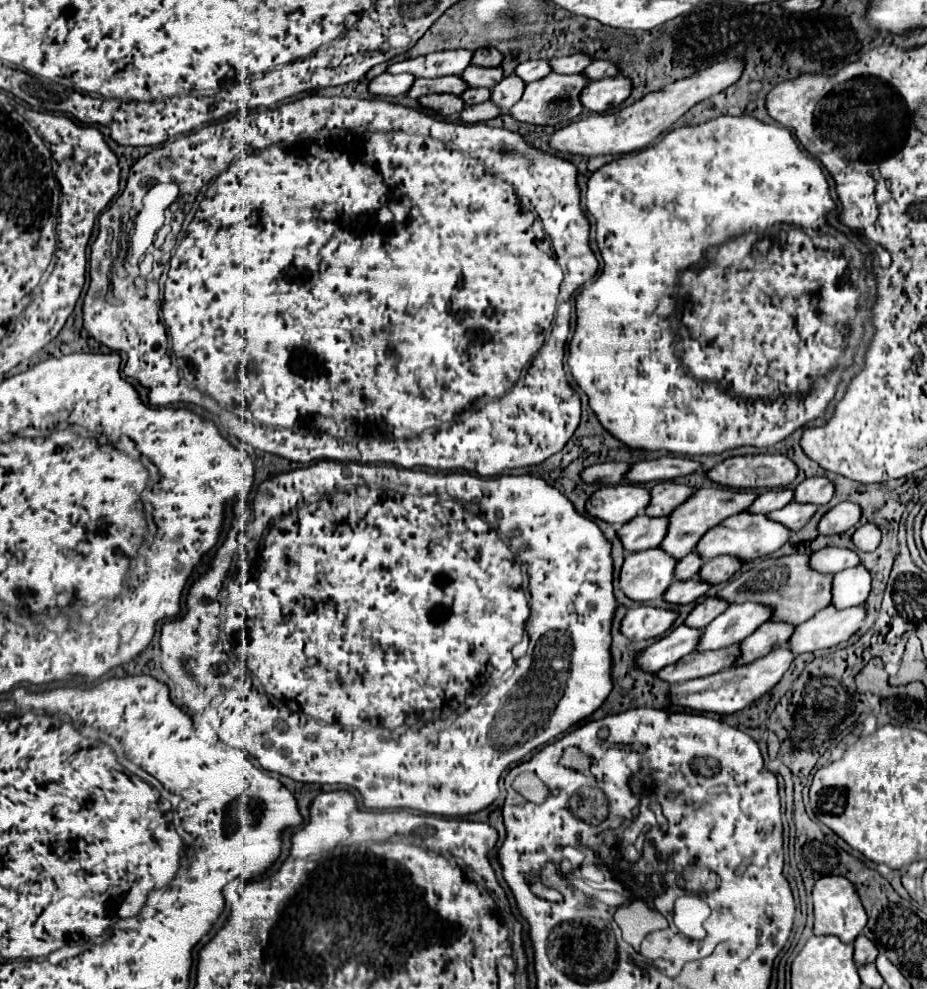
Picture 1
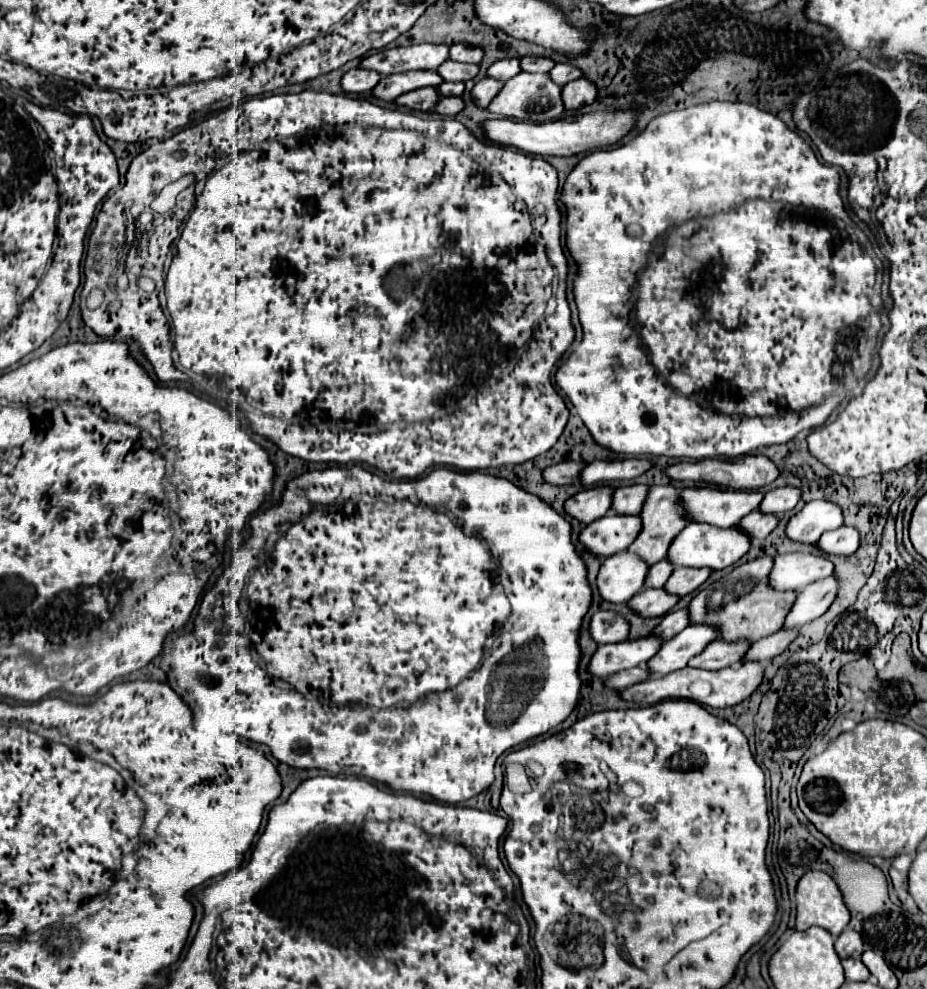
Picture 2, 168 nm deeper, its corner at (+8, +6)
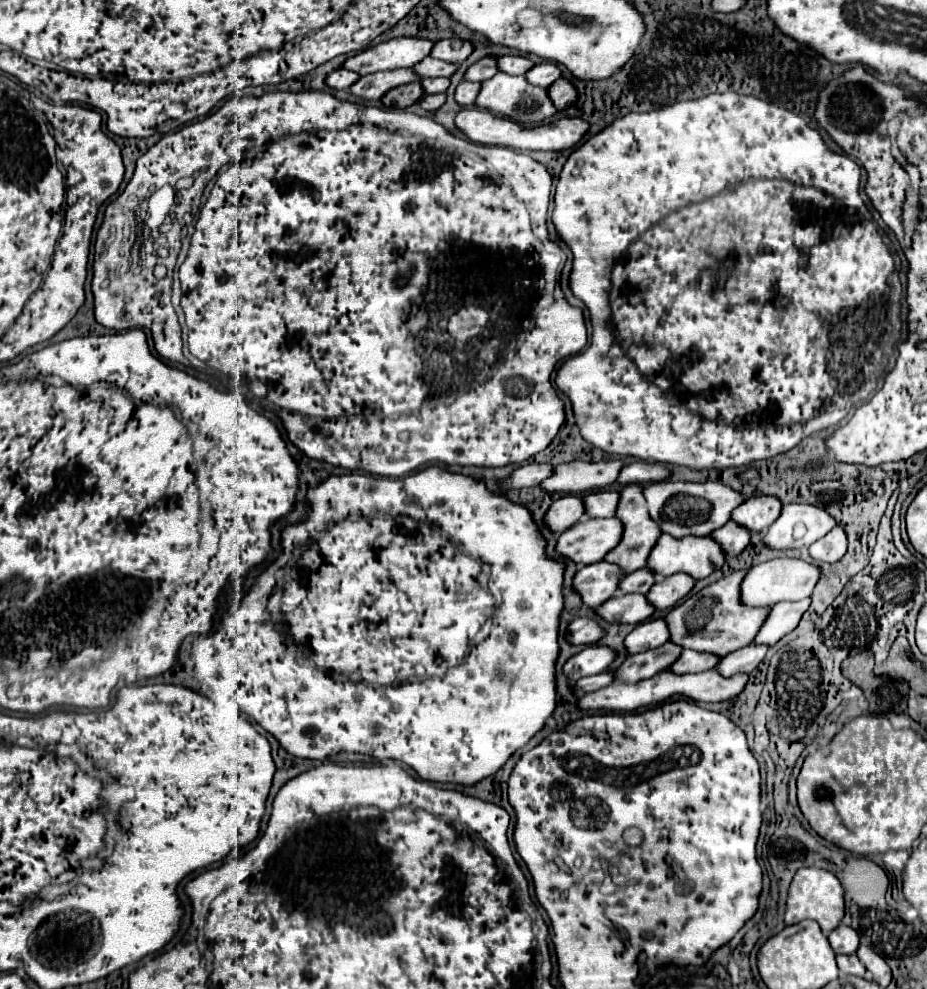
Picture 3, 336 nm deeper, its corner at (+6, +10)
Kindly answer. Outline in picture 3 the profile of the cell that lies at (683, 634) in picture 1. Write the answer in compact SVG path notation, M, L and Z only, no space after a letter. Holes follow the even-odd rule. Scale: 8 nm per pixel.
M589 646L585 650L581 650L579 654L571 656L565 666L563 666L563 674L567 676L567 680L575 682L583 676L593 676L599 672L605 672L611 662L615 658L615 652L607 646Z

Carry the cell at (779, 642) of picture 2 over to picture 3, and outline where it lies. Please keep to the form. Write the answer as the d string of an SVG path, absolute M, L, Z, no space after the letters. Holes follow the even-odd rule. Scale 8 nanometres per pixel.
M745 646L741 650L735 650L733 654L721 658L721 662L715 666L717 672L721 672L723 676L733 676L733 674L749 674L751 670L757 668L757 664L763 660L767 652L767 646Z

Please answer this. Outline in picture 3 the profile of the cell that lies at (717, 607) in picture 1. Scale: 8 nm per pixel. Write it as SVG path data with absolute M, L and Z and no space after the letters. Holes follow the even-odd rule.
M661 618L643 622L639 626L635 626L635 630L631 634L625 636L623 646L627 650L627 654L637 654L637 652L645 652L645 650L653 650L663 646L669 640L669 628Z

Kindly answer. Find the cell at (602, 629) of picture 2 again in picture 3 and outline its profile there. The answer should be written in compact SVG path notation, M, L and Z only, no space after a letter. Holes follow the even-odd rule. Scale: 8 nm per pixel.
M577 618L577 620L571 620L569 626L567 626L567 636L565 640L571 642L571 644L583 644L583 646L589 646L589 644L595 644L605 632L601 630L601 626L595 622L595 620L589 620L589 618Z

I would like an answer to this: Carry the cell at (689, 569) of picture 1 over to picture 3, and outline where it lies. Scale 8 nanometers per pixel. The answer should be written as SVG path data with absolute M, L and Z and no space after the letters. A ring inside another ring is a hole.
M641 568L641 570L635 570L633 574L627 574L625 578L621 578L621 586L619 590L623 594L647 594L649 588L653 586L653 572L649 568Z

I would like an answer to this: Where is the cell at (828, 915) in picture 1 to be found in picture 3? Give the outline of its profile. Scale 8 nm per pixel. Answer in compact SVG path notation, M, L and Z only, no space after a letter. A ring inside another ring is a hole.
M799 868L791 880L785 908L785 924L797 924L805 918L815 920L825 934L829 934L843 918L843 888L841 882L827 870L821 868Z

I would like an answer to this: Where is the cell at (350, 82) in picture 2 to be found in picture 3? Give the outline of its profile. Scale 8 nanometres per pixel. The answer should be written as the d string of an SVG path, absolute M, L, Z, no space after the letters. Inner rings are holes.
M337 68L337 70L327 74L325 84L331 86L333 90L347 90L357 78L359 78L359 74L351 72L351 70L345 70L345 68Z

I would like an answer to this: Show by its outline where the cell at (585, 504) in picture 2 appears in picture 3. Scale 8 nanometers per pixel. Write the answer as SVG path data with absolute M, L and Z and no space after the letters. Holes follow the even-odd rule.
M569 494L569 496L563 496L563 498L555 500L549 506L549 510L543 516L543 522L547 524L547 528L553 534L559 536L563 530L567 530L573 524L577 524L583 516L585 516L585 508L583 508L581 498Z

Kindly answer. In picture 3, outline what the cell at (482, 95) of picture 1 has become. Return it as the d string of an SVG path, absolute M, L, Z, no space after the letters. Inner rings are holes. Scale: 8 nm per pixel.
M423 78L421 86L425 92L445 92L449 88L449 78Z

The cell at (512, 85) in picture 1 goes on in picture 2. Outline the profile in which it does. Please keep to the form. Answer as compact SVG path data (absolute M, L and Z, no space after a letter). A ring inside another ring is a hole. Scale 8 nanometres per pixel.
M483 78L475 84L471 96L479 108L487 108L491 104L491 98L495 98L495 94L499 94L501 88L503 88L503 82L493 78Z

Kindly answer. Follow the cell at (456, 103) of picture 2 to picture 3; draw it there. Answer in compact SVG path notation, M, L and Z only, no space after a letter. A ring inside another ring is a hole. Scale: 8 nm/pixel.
M423 94L423 98L421 98L417 104L419 104L423 110L433 112L433 110L441 108L443 102L445 102L445 94Z

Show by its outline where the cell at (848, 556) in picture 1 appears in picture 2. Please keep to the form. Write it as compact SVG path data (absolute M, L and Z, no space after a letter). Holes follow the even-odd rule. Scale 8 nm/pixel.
M807 552L783 554L775 558L771 586L777 590L801 590L803 586L831 574L833 568L833 562L823 556Z

